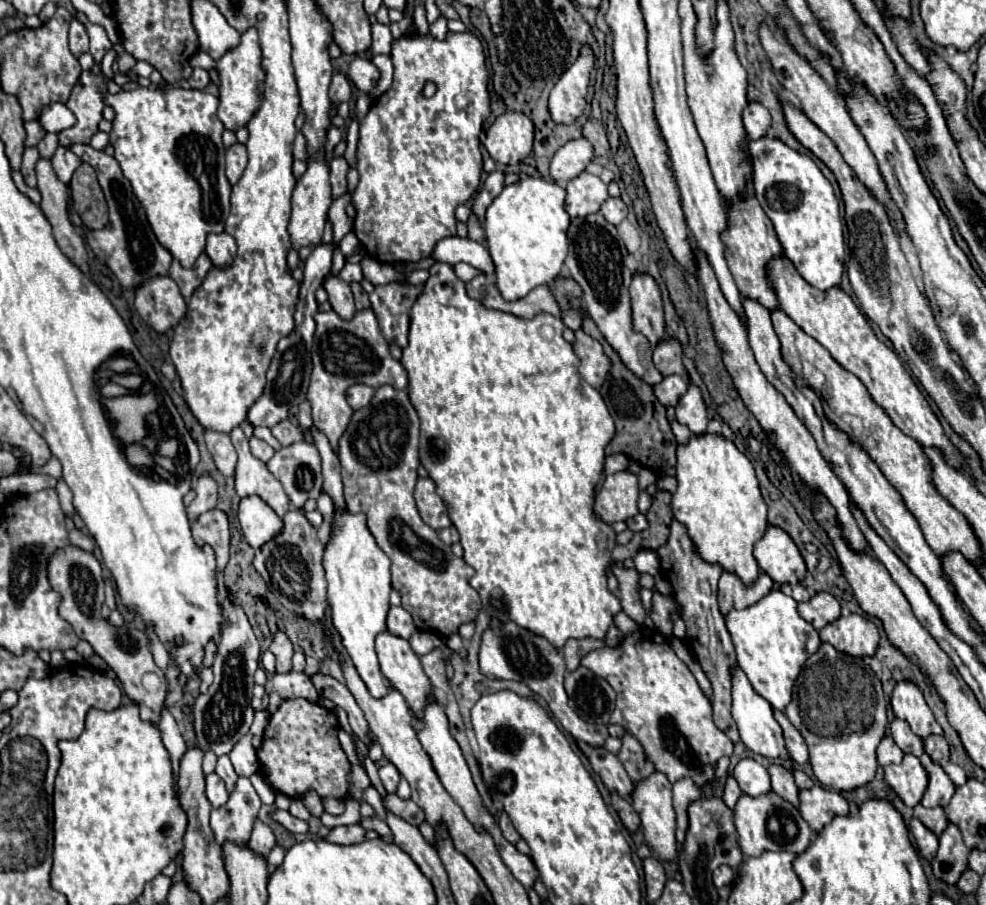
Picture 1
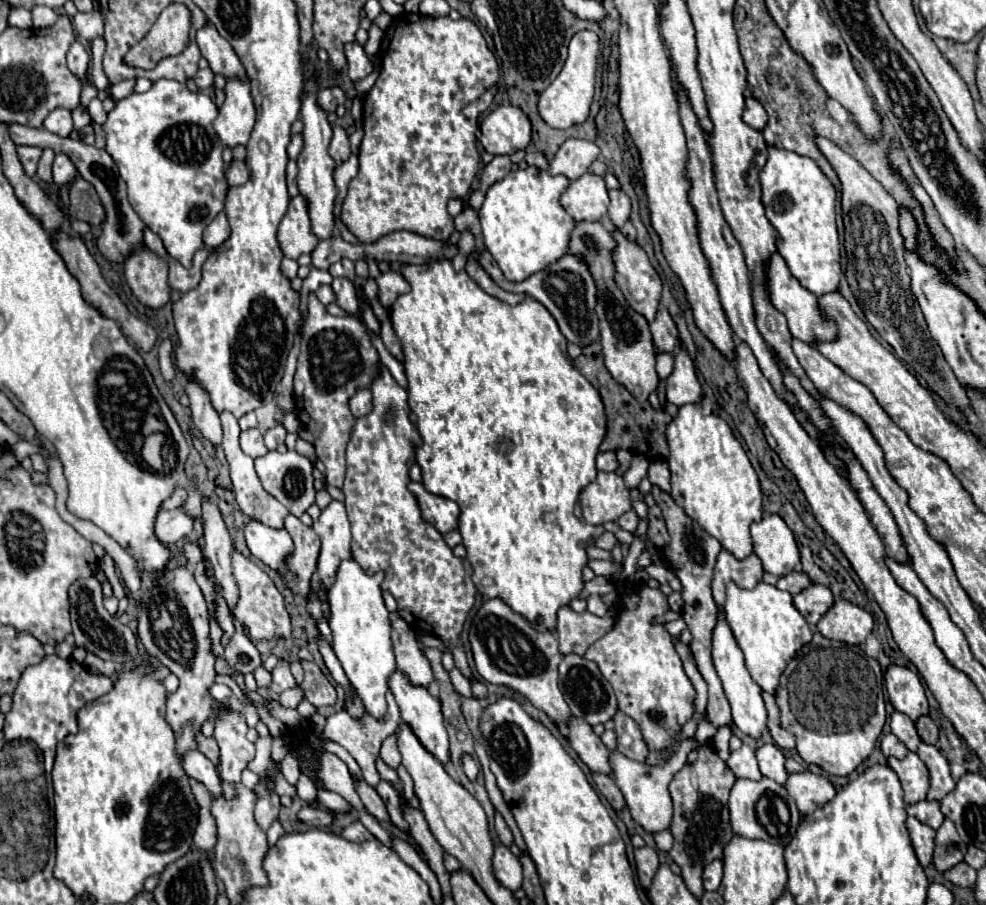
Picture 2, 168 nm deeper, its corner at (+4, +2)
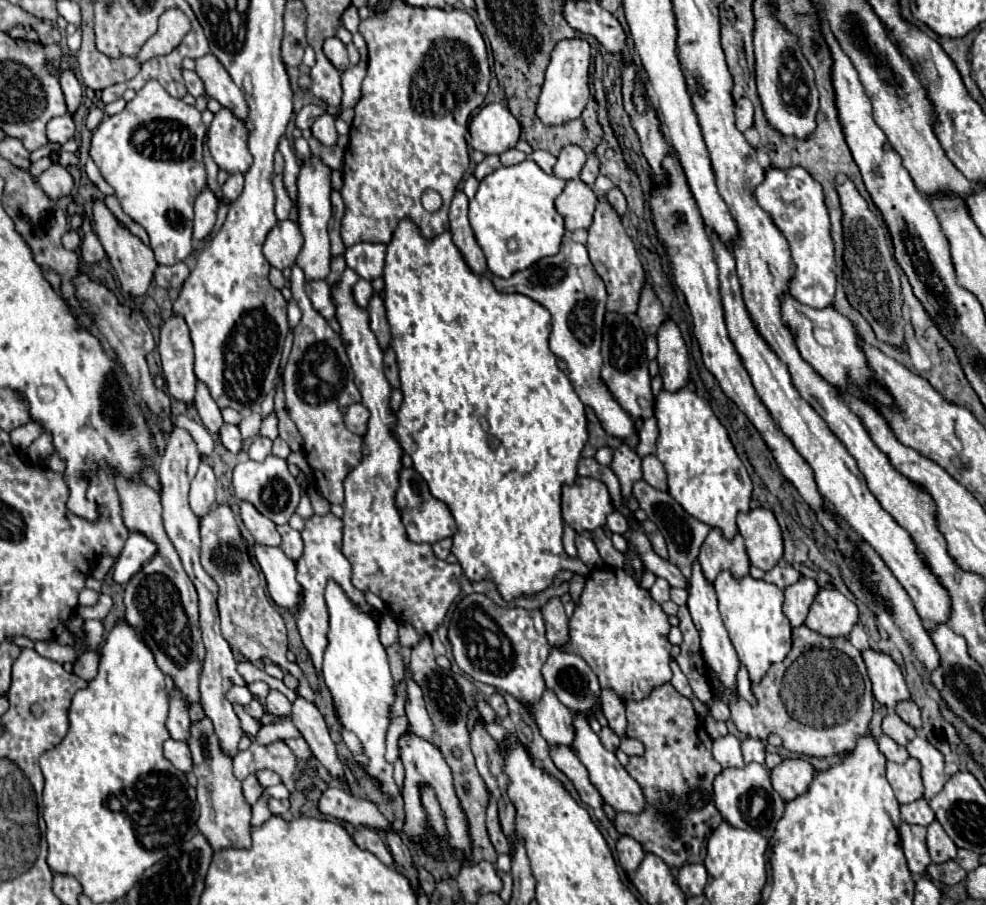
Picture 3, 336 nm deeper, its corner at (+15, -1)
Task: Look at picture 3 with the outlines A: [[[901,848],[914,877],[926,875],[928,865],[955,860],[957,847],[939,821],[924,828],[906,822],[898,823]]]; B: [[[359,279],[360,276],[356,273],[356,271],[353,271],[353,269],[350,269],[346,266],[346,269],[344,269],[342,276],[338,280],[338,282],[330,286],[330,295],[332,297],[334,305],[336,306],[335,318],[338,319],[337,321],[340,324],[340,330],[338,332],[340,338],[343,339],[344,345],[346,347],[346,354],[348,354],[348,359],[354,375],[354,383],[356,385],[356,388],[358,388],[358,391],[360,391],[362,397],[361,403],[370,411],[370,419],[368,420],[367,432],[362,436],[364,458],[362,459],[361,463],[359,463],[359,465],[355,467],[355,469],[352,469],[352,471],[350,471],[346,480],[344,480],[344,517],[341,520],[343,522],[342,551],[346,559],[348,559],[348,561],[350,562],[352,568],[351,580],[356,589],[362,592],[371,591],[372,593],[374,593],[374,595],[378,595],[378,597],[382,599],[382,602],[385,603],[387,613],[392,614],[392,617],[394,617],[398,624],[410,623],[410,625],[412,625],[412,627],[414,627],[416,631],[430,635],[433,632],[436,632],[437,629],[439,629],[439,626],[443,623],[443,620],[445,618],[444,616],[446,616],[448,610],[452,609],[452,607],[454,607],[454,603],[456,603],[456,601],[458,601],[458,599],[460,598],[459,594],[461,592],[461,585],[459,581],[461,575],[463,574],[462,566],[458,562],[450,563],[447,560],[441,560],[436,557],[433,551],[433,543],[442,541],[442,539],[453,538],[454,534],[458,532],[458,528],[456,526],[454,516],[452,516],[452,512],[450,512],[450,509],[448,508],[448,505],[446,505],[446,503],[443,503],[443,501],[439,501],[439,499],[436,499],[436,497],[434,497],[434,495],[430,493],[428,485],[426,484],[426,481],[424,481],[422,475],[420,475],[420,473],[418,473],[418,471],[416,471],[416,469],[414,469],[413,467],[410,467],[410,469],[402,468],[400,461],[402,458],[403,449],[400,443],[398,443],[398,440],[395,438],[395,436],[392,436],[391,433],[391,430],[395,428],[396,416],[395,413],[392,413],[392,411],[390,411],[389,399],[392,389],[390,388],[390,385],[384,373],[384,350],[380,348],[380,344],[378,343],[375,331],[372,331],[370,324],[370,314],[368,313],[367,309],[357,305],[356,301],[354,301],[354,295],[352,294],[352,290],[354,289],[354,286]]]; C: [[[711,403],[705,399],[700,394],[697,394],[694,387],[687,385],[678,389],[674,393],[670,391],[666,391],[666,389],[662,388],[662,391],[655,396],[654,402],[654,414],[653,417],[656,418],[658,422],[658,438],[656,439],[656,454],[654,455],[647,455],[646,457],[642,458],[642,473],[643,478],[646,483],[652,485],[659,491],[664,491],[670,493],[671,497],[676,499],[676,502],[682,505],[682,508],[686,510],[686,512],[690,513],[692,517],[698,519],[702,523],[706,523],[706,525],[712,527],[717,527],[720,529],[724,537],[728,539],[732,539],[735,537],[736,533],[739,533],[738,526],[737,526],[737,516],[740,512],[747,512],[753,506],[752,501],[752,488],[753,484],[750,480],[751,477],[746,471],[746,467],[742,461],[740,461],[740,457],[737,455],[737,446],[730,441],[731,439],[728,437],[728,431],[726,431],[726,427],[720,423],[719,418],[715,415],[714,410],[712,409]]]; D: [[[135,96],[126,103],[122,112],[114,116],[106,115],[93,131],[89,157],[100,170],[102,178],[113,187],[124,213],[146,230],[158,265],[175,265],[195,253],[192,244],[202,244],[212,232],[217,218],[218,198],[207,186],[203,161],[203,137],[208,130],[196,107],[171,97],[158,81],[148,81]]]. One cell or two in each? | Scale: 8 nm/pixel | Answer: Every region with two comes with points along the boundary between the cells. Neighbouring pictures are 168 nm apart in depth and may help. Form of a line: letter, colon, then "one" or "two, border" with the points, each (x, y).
A: two, border (927, 828), (925, 841), (929, 857), (933, 861)
B: two, border (402, 468), (398, 472), (395, 508), (407, 536), (414, 542), (428, 542), (432, 546)
C: two, border (654, 456), (661, 462), (665, 471), (667, 491)
D: two, border (206, 185), (193, 201), (192, 239), (194, 242)

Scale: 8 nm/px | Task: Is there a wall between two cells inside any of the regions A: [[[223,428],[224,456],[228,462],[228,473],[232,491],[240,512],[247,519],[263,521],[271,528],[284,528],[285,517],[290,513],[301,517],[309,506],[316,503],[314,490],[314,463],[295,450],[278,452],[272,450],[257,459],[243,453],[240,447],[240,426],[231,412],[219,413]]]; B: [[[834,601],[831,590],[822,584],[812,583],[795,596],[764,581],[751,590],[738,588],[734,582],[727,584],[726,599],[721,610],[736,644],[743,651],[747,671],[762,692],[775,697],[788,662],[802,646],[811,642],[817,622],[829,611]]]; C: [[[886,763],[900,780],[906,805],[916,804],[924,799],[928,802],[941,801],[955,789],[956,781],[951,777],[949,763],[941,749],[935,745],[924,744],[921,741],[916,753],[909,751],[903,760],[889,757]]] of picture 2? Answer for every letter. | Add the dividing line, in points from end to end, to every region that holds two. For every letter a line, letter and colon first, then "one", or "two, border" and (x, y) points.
A: two, border (254, 459), (253, 466), (260, 483), (289, 513)
B: two, border (792, 596), (792, 604), (813, 629)
C: two, border (916, 752), (928, 772), (929, 784), (926, 798)

